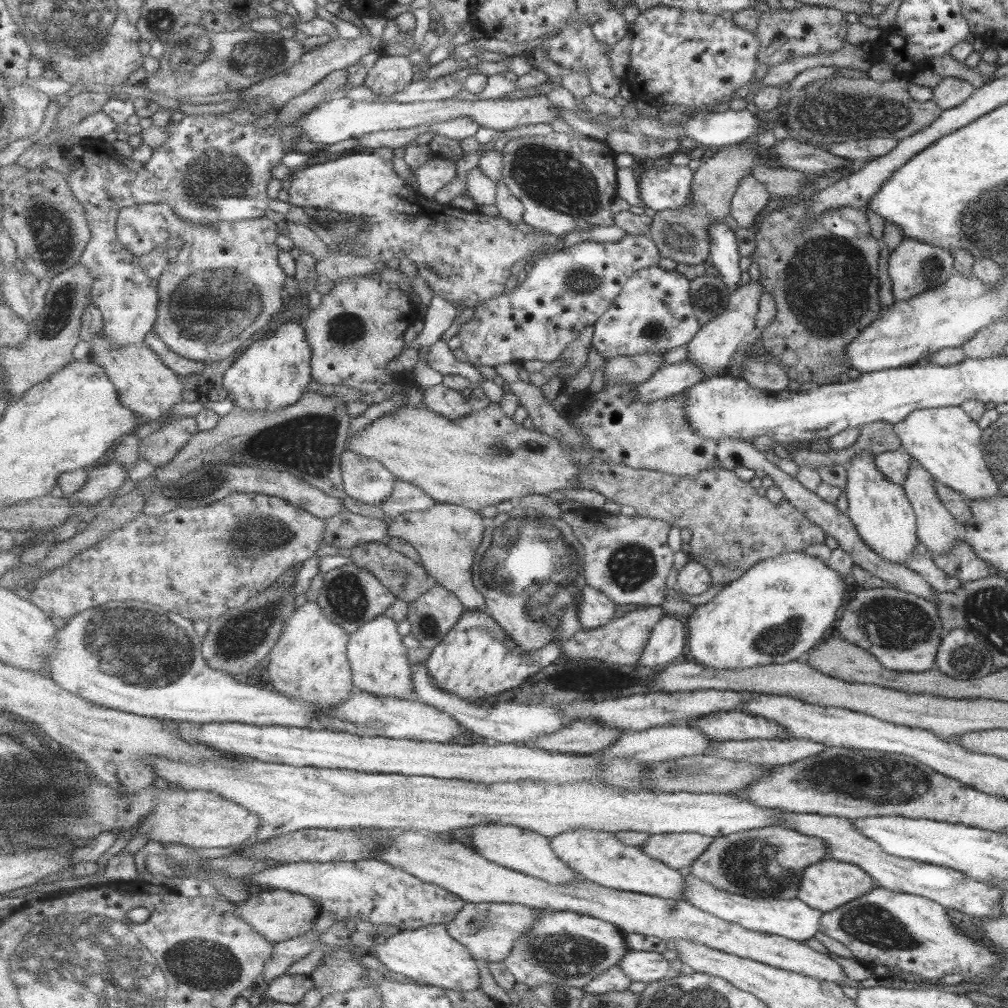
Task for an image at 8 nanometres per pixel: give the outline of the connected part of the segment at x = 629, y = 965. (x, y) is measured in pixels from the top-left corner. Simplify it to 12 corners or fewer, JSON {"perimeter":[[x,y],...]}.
{"perimeter":[[629,951],[620,962],[635,982],[672,975],[659,952]]}

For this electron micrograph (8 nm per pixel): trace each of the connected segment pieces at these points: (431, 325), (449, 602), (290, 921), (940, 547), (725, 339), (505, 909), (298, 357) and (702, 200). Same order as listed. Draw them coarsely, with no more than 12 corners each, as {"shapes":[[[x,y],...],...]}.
{"shapes":[[[433,295],[424,330],[405,349],[437,345],[453,326],[458,308]],[[436,582],[408,603],[410,632],[431,650],[467,610]],[[256,890],[236,913],[274,944],[311,932],[321,905]],[[914,459],[901,488],[929,556],[948,553],[964,528]],[[762,276],[730,291],[689,344],[688,360],[725,372],[756,326]],[[465,903],[447,924],[479,962],[504,962],[540,909]],[[303,321],[242,350],[223,380],[251,411],[300,402],[312,377]],[[727,145],[697,167],[692,205],[657,211],[648,237],[663,257],[707,260],[708,226],[731,213],[762,149]]]}

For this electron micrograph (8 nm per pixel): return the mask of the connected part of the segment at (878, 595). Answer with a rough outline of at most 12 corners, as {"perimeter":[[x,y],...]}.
{"perimeter":[[855,588],[834,630],[904,673],[934,668],[933,603]]}

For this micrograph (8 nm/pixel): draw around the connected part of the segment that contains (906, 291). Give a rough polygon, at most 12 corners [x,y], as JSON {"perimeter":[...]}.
{"perimeter":[[903,237],[888,256],[894,300],[952,273],[951,250]]}

